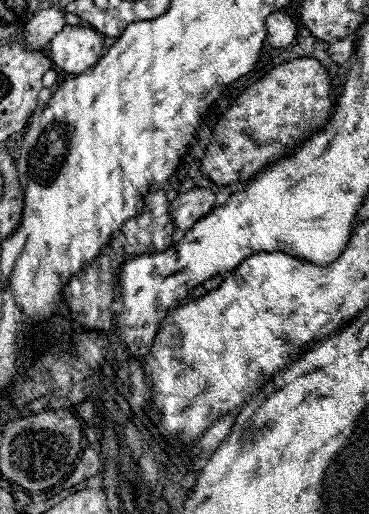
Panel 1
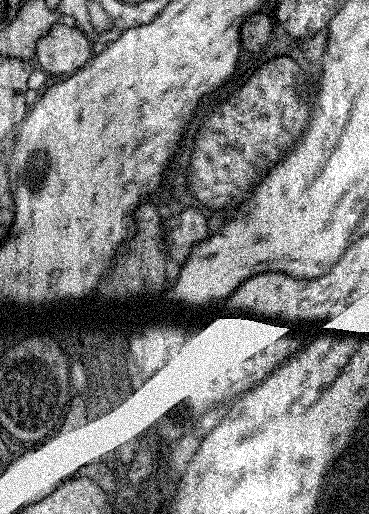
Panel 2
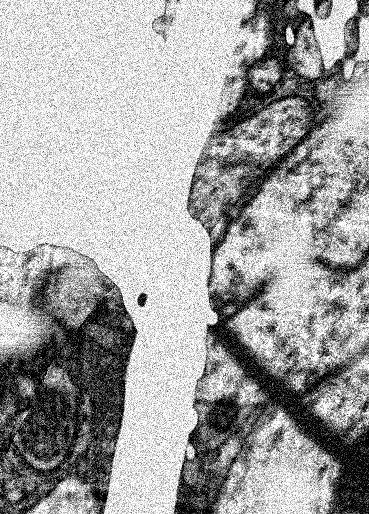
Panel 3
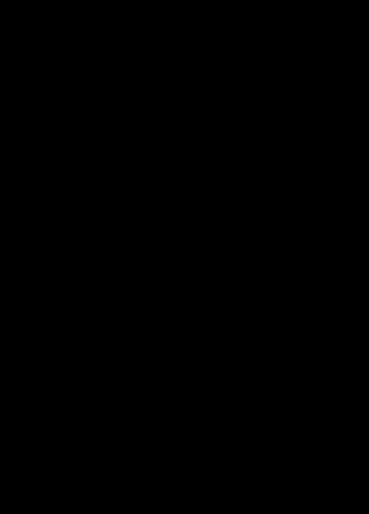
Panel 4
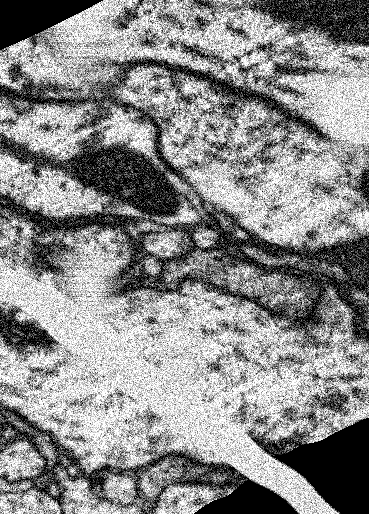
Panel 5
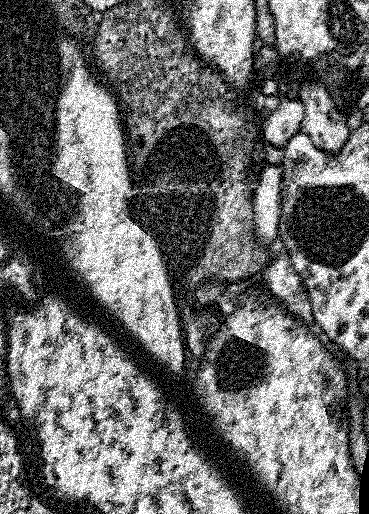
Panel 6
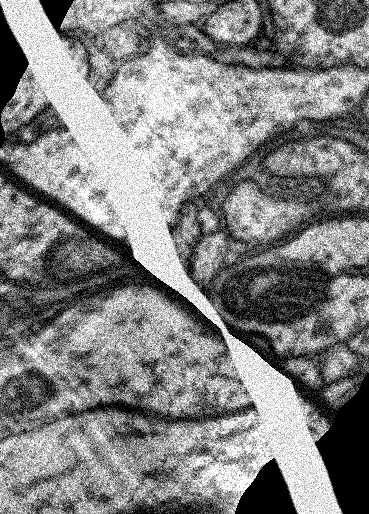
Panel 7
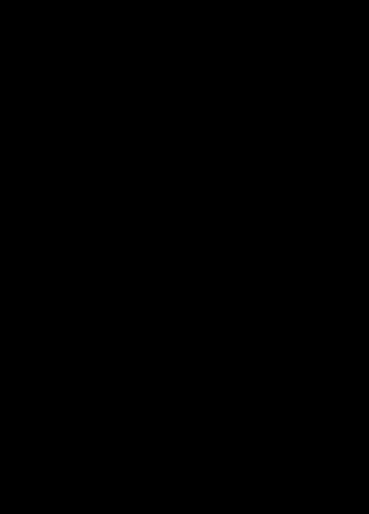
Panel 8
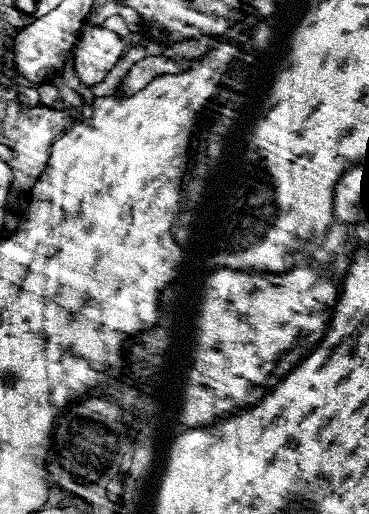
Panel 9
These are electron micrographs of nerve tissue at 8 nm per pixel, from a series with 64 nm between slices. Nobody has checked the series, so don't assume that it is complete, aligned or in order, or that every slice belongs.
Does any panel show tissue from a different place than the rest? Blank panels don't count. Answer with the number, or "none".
6

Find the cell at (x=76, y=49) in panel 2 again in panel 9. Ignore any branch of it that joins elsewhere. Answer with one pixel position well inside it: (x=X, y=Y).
(x=100, y=49)

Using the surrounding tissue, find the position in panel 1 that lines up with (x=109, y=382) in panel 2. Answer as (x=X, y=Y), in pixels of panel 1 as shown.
(x=121, y=436)

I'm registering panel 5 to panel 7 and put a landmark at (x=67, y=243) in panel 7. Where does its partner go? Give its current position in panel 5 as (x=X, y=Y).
(x=294, y=311)

